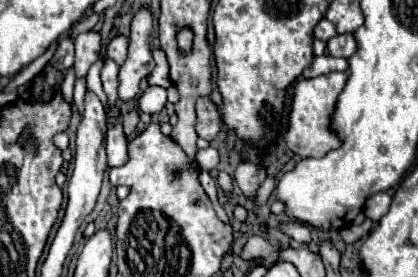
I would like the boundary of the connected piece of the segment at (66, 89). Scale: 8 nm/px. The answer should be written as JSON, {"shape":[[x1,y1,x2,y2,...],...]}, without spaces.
{"shape":[[70,68,68,70,68,74,66,74,66,78,64,78,64,82,62,82,62,86,60,86,60,94,62,94,62,98,68,102,68,104,72,104,72,90,74,90,74,70]]}

